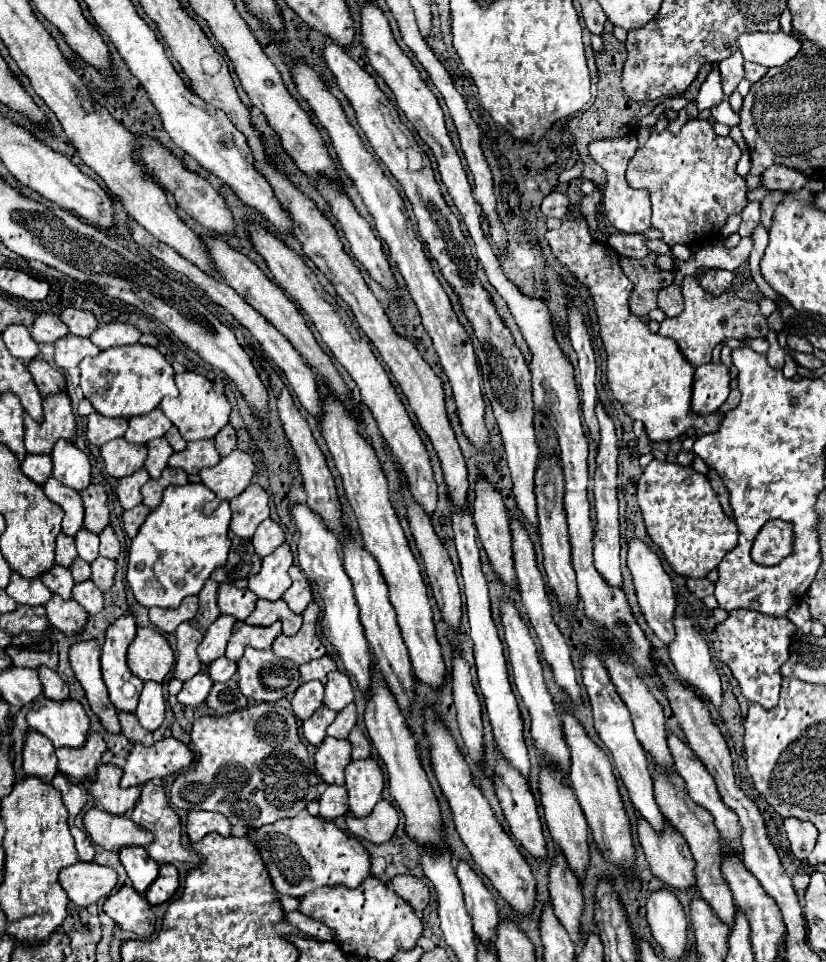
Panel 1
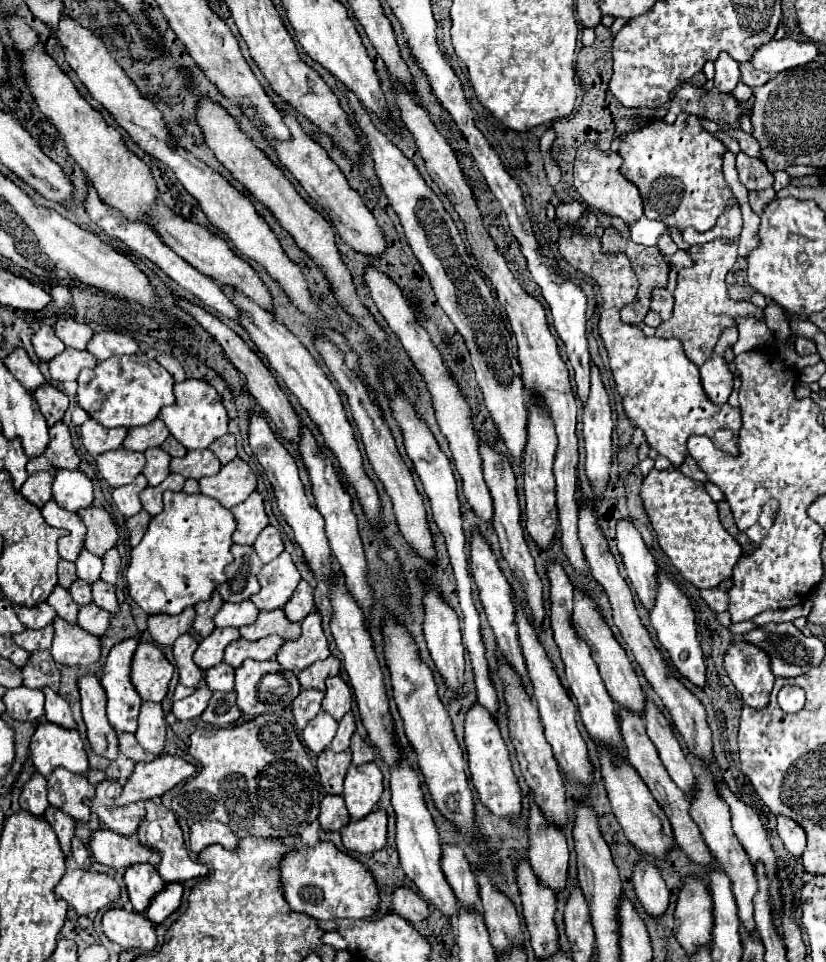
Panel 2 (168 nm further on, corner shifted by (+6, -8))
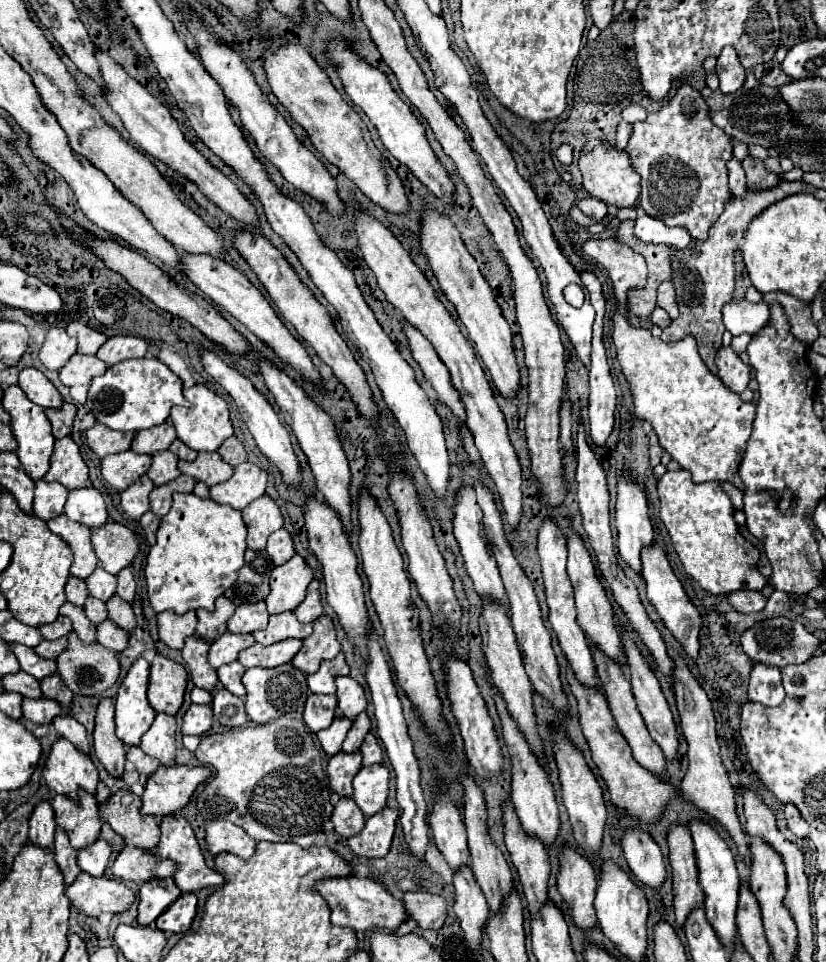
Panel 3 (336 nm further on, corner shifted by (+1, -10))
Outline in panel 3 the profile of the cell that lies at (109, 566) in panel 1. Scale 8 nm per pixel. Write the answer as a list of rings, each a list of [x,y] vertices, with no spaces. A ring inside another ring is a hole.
[[[113,596],[109,602],[107,602],[107,610],[109,610],[109,618],[121,626],[123,630],[127,632],[133,632],[137,622],[135,622],[135,614],[133,614],[133,608],[131,604],[127,604],[125,600],[121,600],[119,596]]]

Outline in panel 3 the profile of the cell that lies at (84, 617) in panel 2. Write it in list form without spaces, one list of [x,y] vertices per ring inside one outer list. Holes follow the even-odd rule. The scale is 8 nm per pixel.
[[[105,620],[97,626],[97,640],[101,646],[113,650],[113,652],[123,652],[127,648],[127,632],[121,630],[113,620]]]

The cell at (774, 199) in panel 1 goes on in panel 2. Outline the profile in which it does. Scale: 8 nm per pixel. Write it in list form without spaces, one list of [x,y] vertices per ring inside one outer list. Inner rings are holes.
[[[766,188],[766,190],[760,190],[760,192],[748,192],[748,198],[750,198],[750,206],[756,214],[762,214],[762,210],[766,208],[768,202],[772,202],[776,196],[774,188]]]

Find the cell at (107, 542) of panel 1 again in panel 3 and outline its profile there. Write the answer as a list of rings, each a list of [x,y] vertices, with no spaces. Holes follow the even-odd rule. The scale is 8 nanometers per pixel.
[[[123,568],[117,574],[117,596],[121,596],[129,604],[135,598],[135,580],[133,580],[133,574],[129,568]]]

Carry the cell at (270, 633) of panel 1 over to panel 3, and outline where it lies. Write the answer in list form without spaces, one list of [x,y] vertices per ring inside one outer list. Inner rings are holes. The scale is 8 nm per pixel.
[[[283,640],[283,642],[271,644],[271,646],[253,644],[251,648],[247,648],[239,654],[239,662],[245,668],[253,668],[253,666],[275,668],[275,666],[291,662],[301,646],[303,646],[301,640]]]

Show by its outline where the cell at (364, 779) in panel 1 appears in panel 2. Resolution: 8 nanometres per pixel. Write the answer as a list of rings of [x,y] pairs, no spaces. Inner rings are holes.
[[[376,764],[350,766],[344,780],[344,798],[350,818],[360,820],[370,814],[376,808],[382,790],[382,772]]]

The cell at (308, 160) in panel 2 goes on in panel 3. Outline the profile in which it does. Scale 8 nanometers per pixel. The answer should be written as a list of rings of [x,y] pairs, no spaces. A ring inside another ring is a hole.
[[[359,212],[355,216],[355,224],[357,224],[361,252],[365,256],[367,266],[375,272],[379,288],[385,292],[387,300],[395,308],[401,310],[403,318],[411,326],[415,326],[433,344],[441,362],[447,366],[447,370],[451,374],[453,388],[457,390],[457,394],[465,406],[467,428],[471,430],[471,434],[475,438],[475,446],[483,458],[483,464],[487,466],[487,470],[495,482],[495,488],[501,496],[501,504],[505,508],[507,522],[511,528],[517,528],[519,518],[521,518],[521,466],[519,466],[517,454],[509,442],[503,412],[499,410],[499,406],[495,402],[493,390],[487,382],[481,362],[475,356],[473,346],[461,334],[457,322],[451,318],[447,308],[437,300],[433,286],[429,284],[425,274],[415,266],[411,256],[403,250],[399,240],[367,212]]]

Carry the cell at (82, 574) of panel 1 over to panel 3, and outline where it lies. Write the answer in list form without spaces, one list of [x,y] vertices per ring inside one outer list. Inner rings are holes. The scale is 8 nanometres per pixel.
[[[91,596],[87,598],[83,610],[85,610],[87,618],[89,618],[93,624],[101,624],[103,620],[109,618],[109,616],[107,616],[107,608],[105,608],[105,602],[101,602],[101,600],[97,600],[97,598],[91,598]]]

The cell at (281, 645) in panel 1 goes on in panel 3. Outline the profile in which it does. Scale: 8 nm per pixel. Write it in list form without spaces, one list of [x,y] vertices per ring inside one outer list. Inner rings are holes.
[[[319,616],[313,622],[313,634],[303,640],[303,648],[295,654],[291,664],[305,674],[313,674],[319,670],[319,664],[323,660],[331,660],[339,654],[341,644],[337,640],[335,624],[329,616]]]

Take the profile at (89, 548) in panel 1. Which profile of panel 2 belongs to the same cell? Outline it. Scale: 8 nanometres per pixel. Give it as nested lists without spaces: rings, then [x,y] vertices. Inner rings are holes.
[[[88,550],[80,552],[78,560],[76,560],[76,568],[78,568],[78,578],[86,580],[88,584],[92,584],[94,580],[100,578],[102,572],[102,558],[92,556]]]

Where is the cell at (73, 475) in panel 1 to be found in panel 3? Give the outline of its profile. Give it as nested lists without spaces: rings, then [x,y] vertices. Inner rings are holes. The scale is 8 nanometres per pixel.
[[[95,488],[71,490],[67,496],[65,514],[89,528],[101,528],[107,524],[107,506]]]

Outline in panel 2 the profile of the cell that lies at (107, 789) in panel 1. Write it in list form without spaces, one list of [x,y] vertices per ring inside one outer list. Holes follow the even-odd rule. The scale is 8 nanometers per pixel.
[[[100,782],[96,786],[96,796],[92,798],[90,810],[98,814],[100,822],[104,828],[114,830],[118,834],[134,834],[140,820],[144,820],[144,804],[128,804],[128,806],[118,806],[112,798],[106,796],[106,788],[110,782]]]

